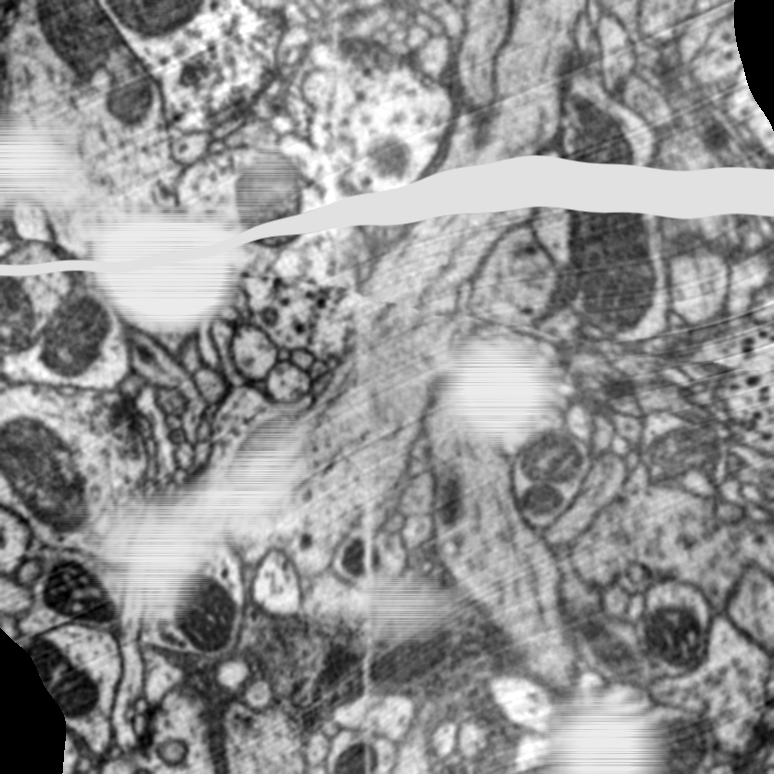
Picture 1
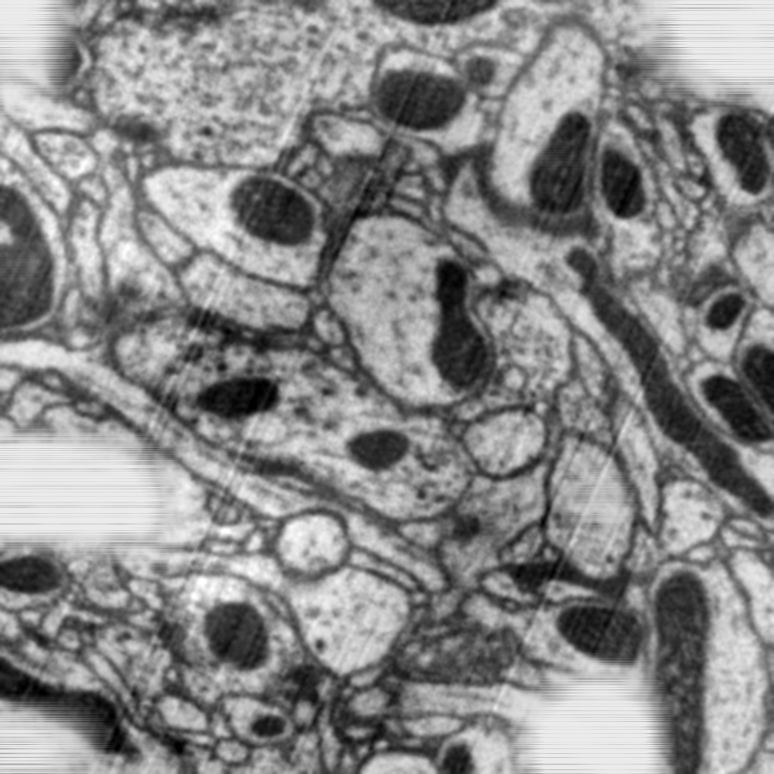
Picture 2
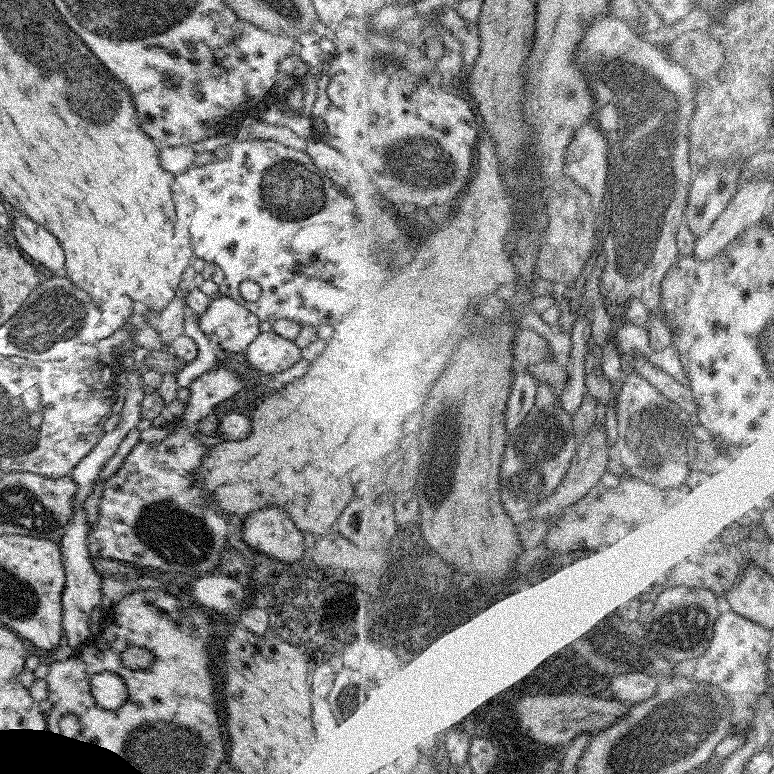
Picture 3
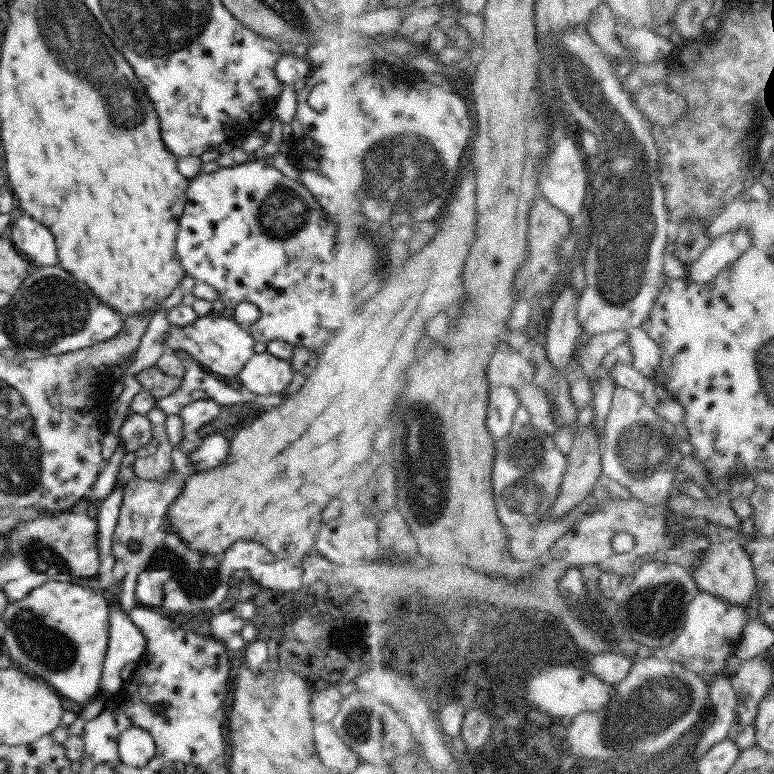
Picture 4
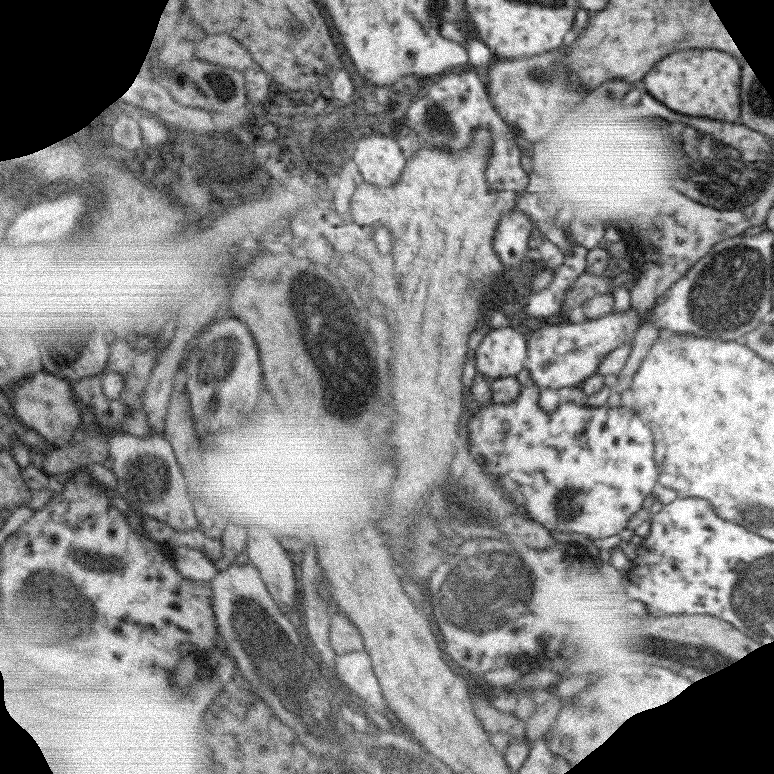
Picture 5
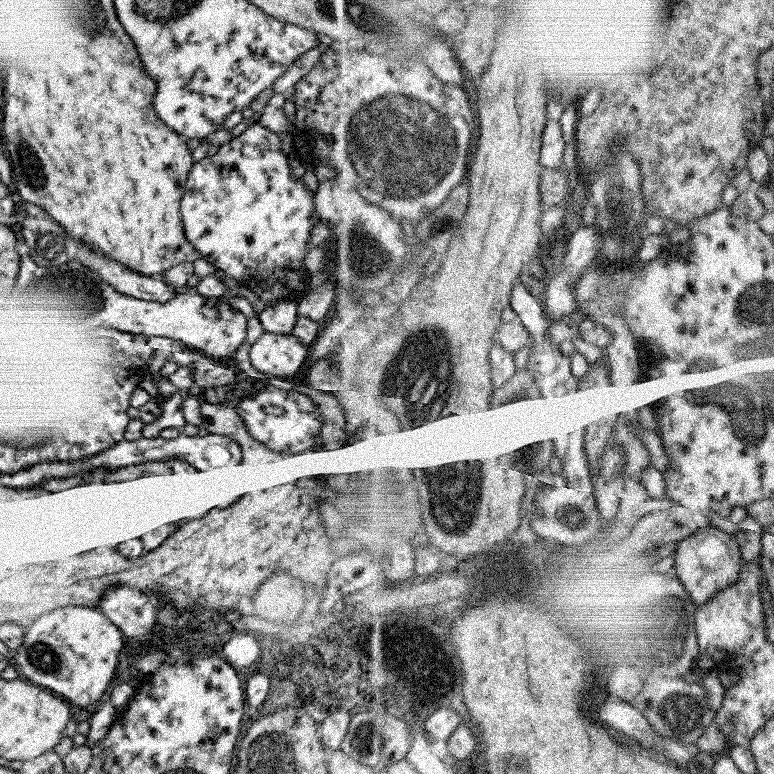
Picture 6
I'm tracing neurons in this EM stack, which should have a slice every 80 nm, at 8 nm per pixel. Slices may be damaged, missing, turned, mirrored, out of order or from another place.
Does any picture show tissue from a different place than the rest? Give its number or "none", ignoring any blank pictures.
2

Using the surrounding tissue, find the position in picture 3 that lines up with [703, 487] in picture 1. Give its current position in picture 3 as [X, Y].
[680, 478]

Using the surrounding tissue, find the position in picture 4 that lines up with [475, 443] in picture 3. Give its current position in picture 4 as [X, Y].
[458, 458]

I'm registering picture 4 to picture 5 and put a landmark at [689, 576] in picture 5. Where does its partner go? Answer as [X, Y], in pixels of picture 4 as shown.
[224, 70]

